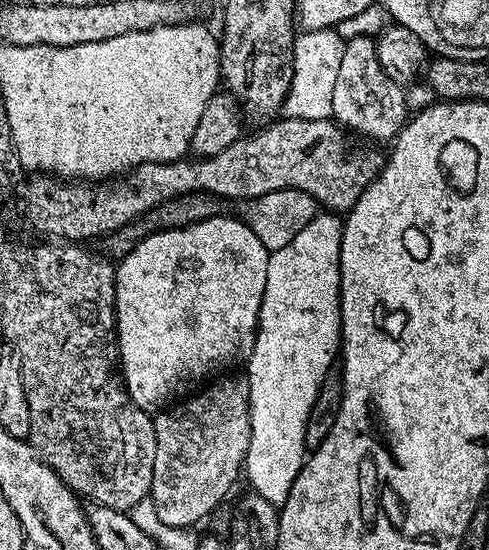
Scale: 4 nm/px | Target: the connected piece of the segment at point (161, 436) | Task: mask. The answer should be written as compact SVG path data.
M235 377L212 382L186 401L154 416L157 453L150 496L156 503L157 514L169 526L194 528L230 493L235 478L238 475L240 478L243 458L251 440L251 410L247 406L246 386L231 378Z

